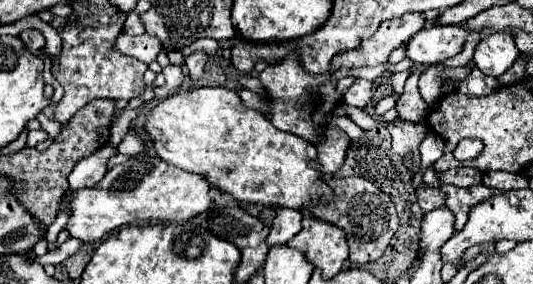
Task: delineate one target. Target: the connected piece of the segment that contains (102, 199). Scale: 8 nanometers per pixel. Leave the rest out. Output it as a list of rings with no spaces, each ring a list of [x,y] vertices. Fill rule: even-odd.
[[[131,158],[125,164],[109,170],[109,174],[101,182],[97,182],[97,186],[65,192],[63,200],[69,212],[69,222],[65,224],[65,230],[71,238],[89,244],[101,240],[105,234],[119,226],[137,224],[141,220],[163,220],[181,224],[211,206],[209,190],[211,184],[205,178],[171,166],[161,158]]]

